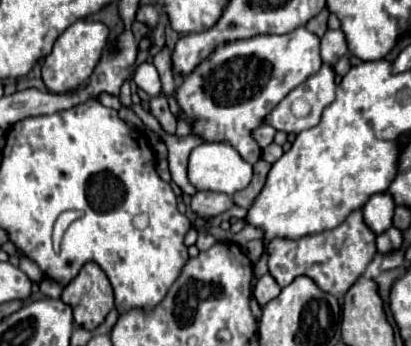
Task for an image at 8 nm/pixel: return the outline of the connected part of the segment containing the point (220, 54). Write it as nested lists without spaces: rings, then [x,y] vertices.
[[[297,27],[285,35],[255,35],[249,39],[227,41],[217,45],[215,51],[201,61],[177,89],[175,101],[187,115],[191,133],[201,137],[203,143],[233,145],[239,155],[255,165],[261,159],[261,147],[253,131],[265,125],[265,117],[293,91],[299,83],[321,69],[319,39],[307,27]]]

